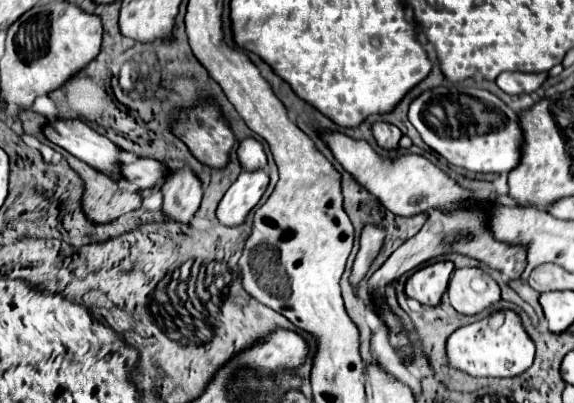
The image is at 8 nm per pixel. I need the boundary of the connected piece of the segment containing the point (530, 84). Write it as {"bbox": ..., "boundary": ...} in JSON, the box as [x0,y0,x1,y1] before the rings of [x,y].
{"bbox":[496,73,546,93],"boundary":[[[502,73],[500,77],[496,77],[496,85],[504,91],[504,93],[532,93],[536,91],[546,79],[546,73],[540,75],[532,75],[532,73]]]}

